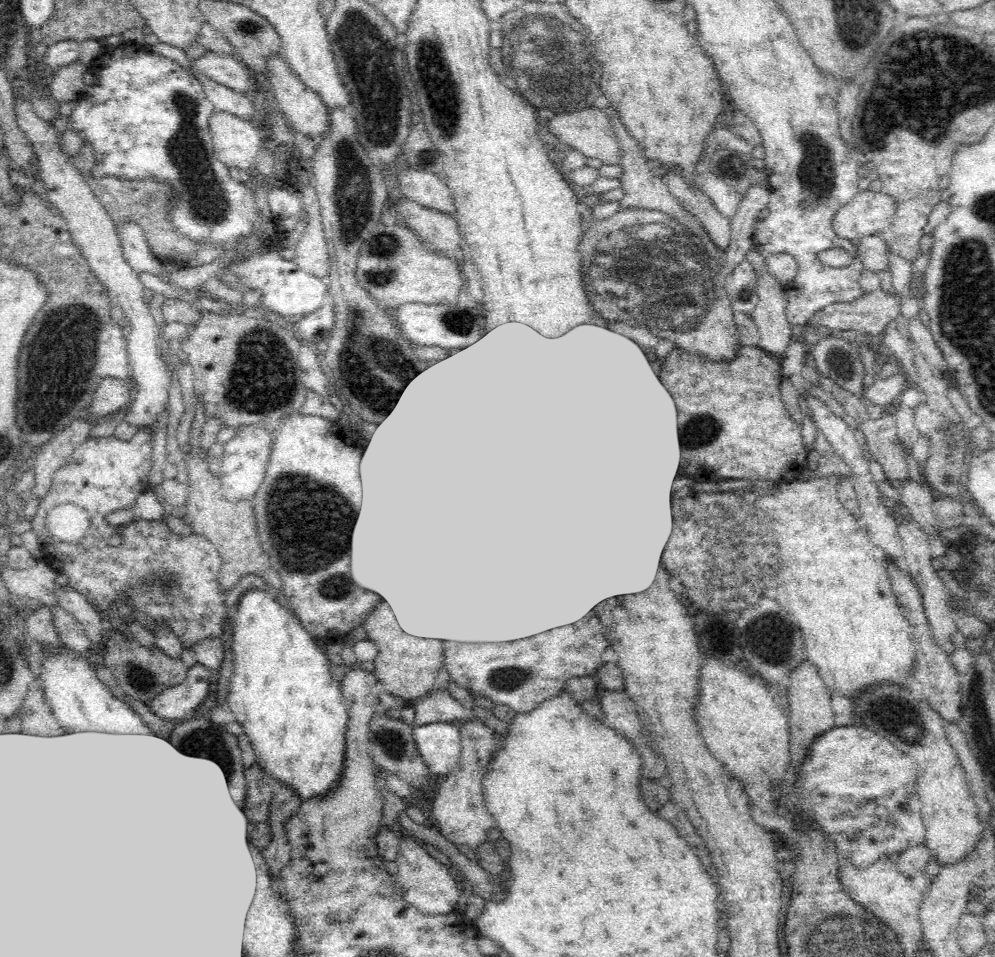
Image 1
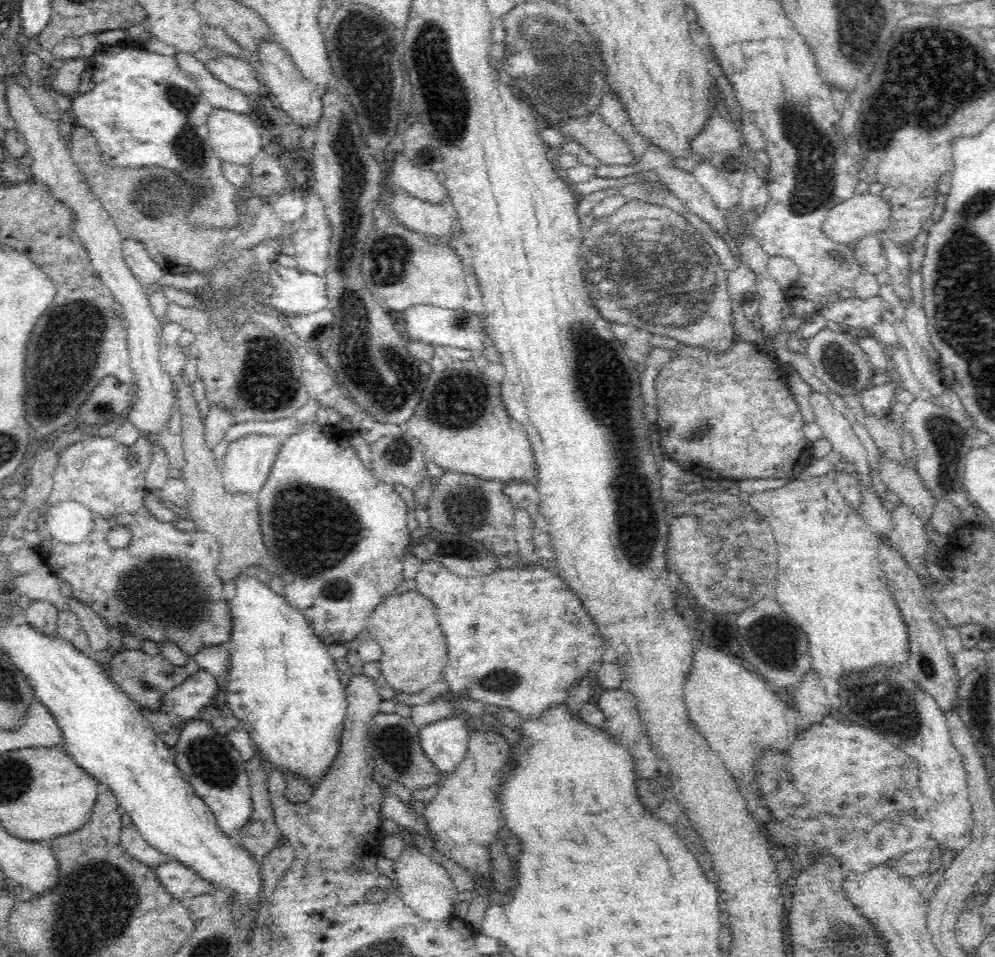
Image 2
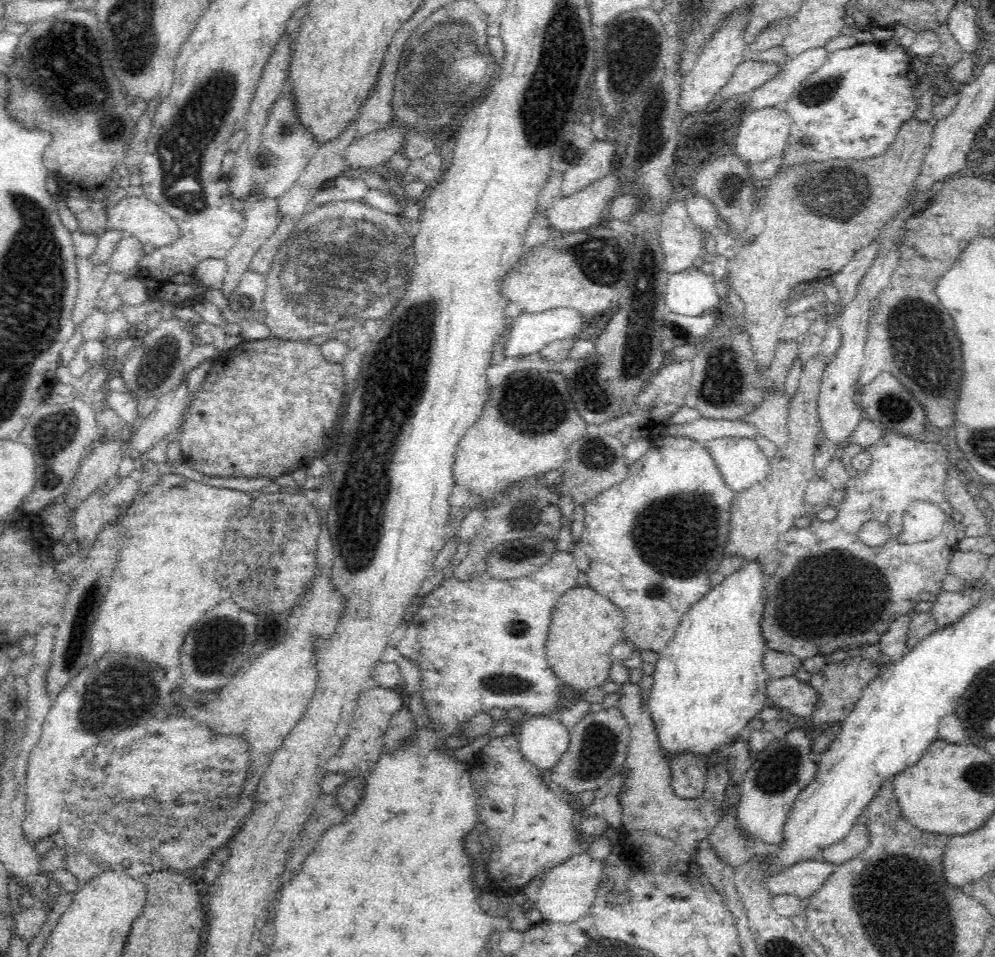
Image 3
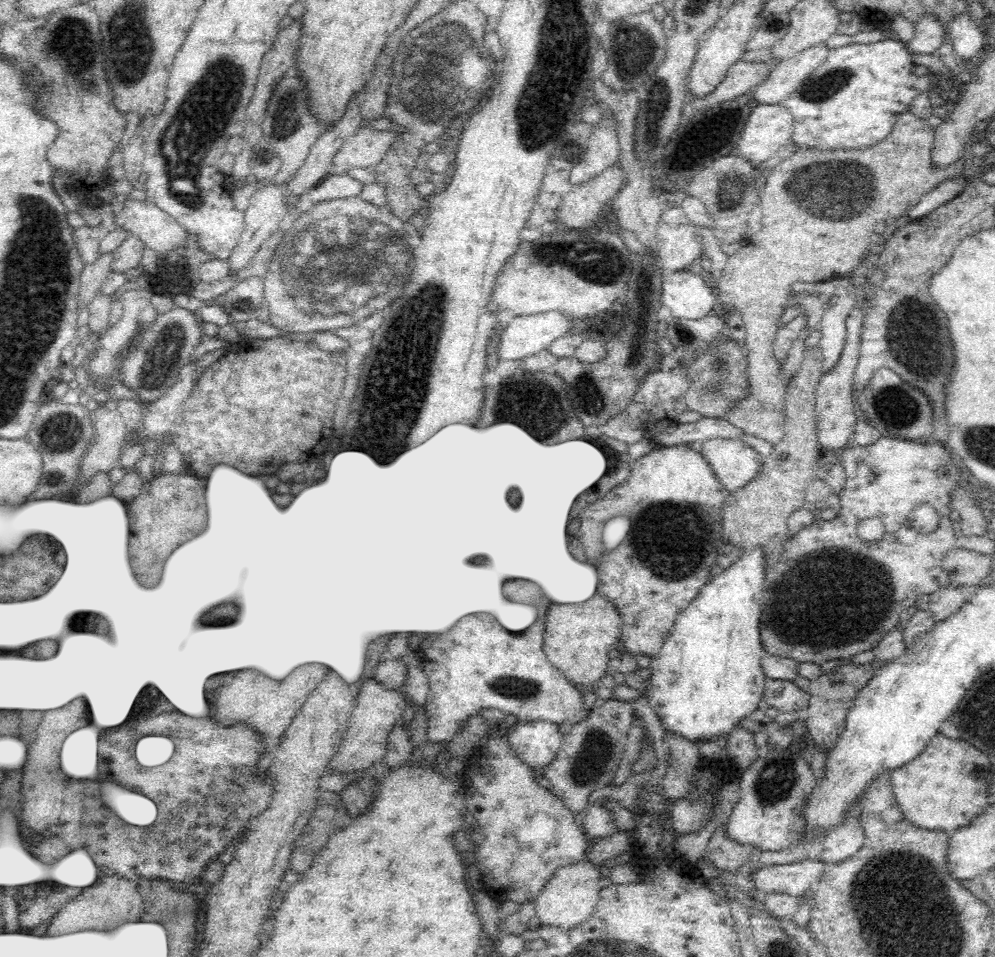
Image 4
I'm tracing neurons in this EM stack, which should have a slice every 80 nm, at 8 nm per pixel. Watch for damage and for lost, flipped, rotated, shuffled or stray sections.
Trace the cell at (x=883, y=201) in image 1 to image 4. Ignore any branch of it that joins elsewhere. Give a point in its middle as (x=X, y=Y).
(x=160, y=233)

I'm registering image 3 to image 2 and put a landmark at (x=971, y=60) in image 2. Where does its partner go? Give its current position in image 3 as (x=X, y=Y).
(x=23, y=60)

